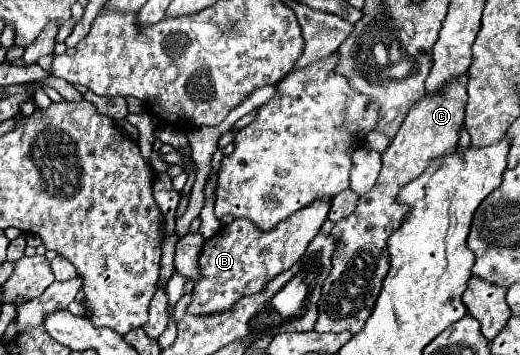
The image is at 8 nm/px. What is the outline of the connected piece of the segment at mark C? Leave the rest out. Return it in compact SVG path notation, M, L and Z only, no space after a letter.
M464 72L446 82L436 94L424 94L410 106L392 144L382 152L382 172L378 182L368 194L360 196L356 210L348 218L336 222L332 228L332 234L338 238L338 248L334 252L332 272L324 282L322 298L318 302L318 322L314 326L316 332L348 330L350 334L356 334L356 330L364 328L382 290L382 282L390 270L388 238L410 214L410 206L398 204L396 196L408 182L418 178L434 158L456 152L460 128L464 124L468 78L468 72Z

